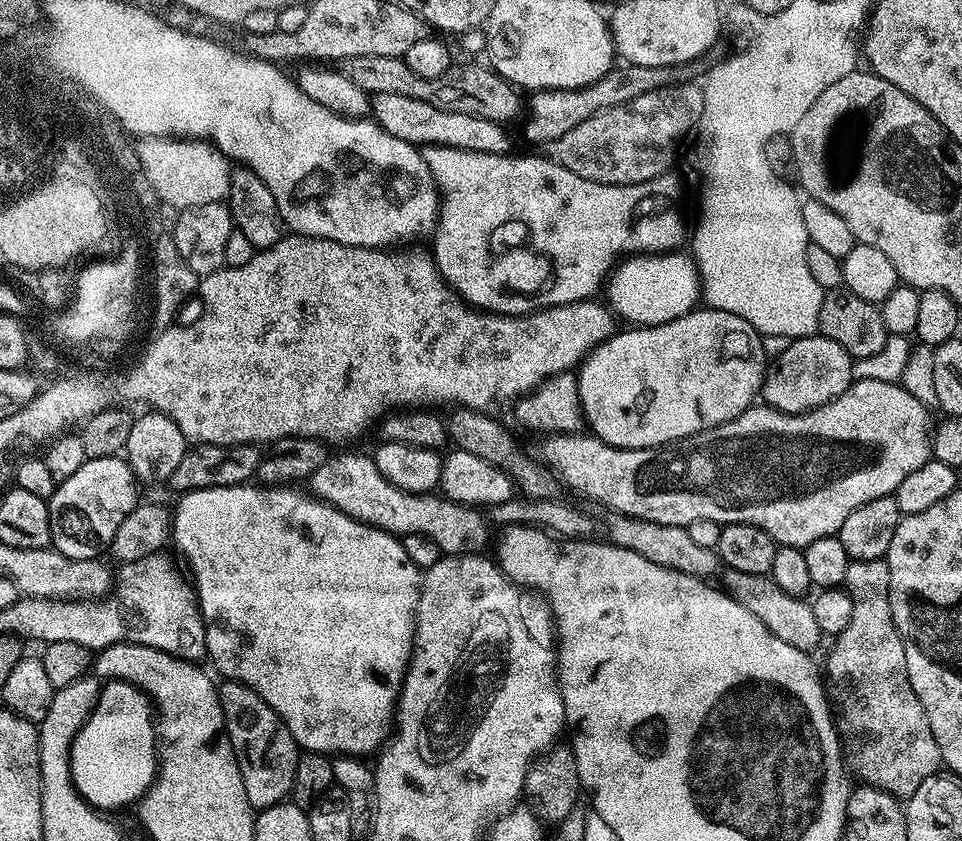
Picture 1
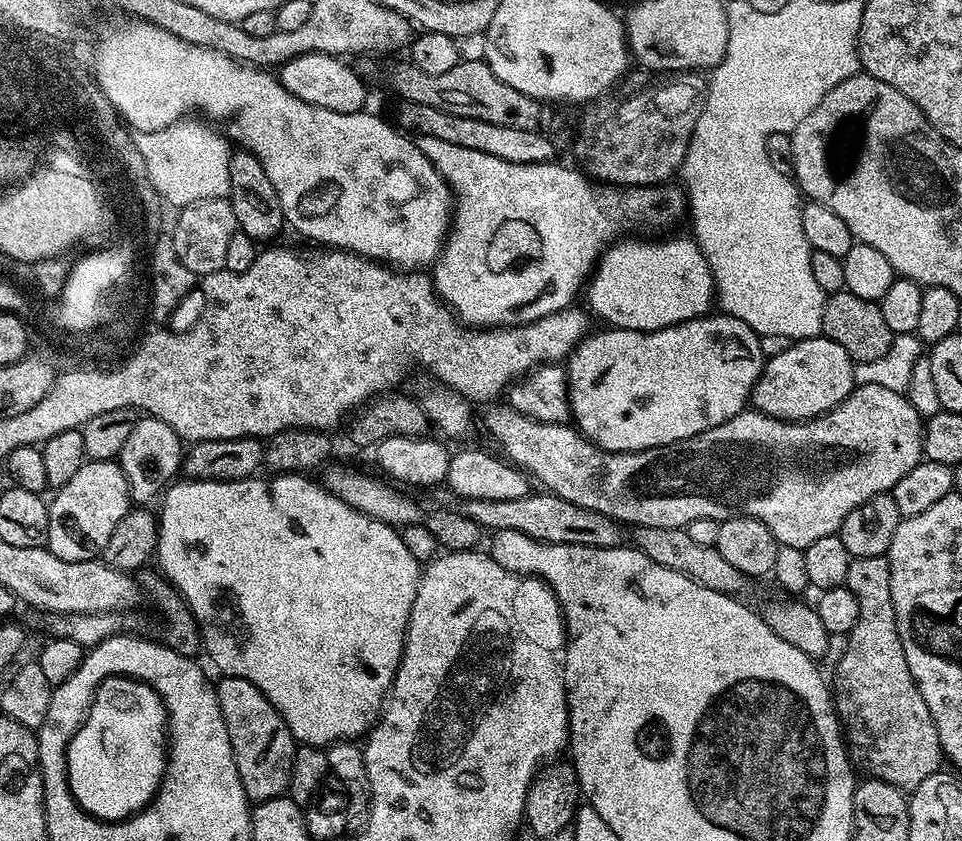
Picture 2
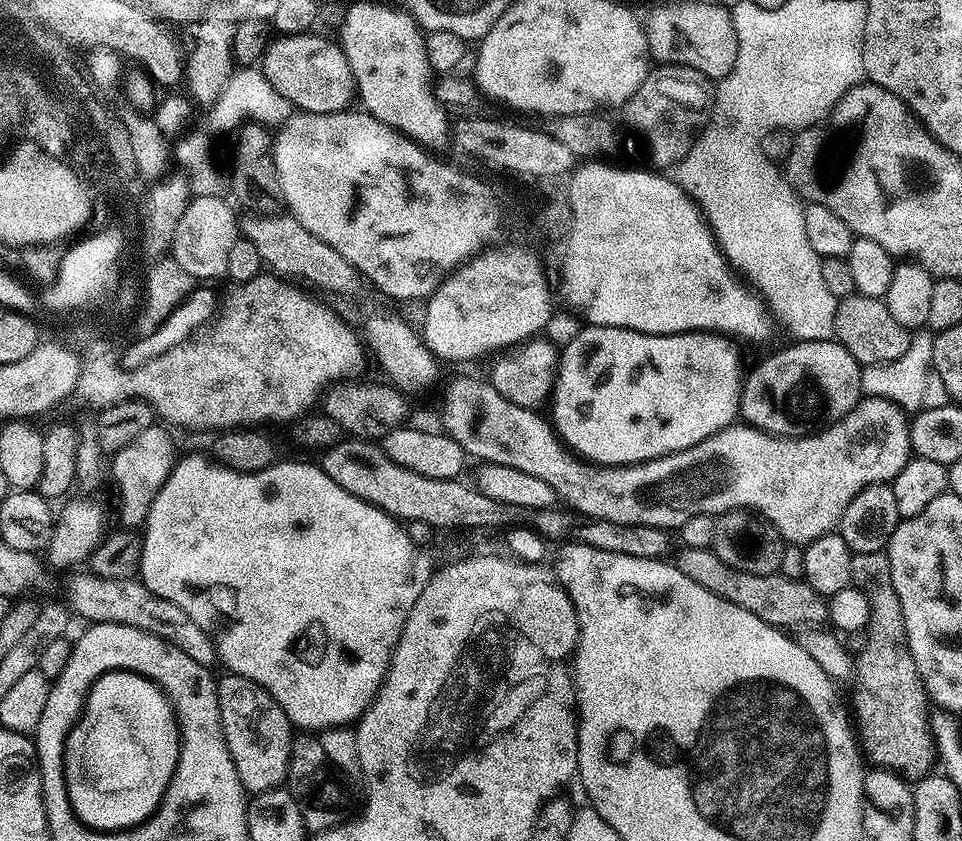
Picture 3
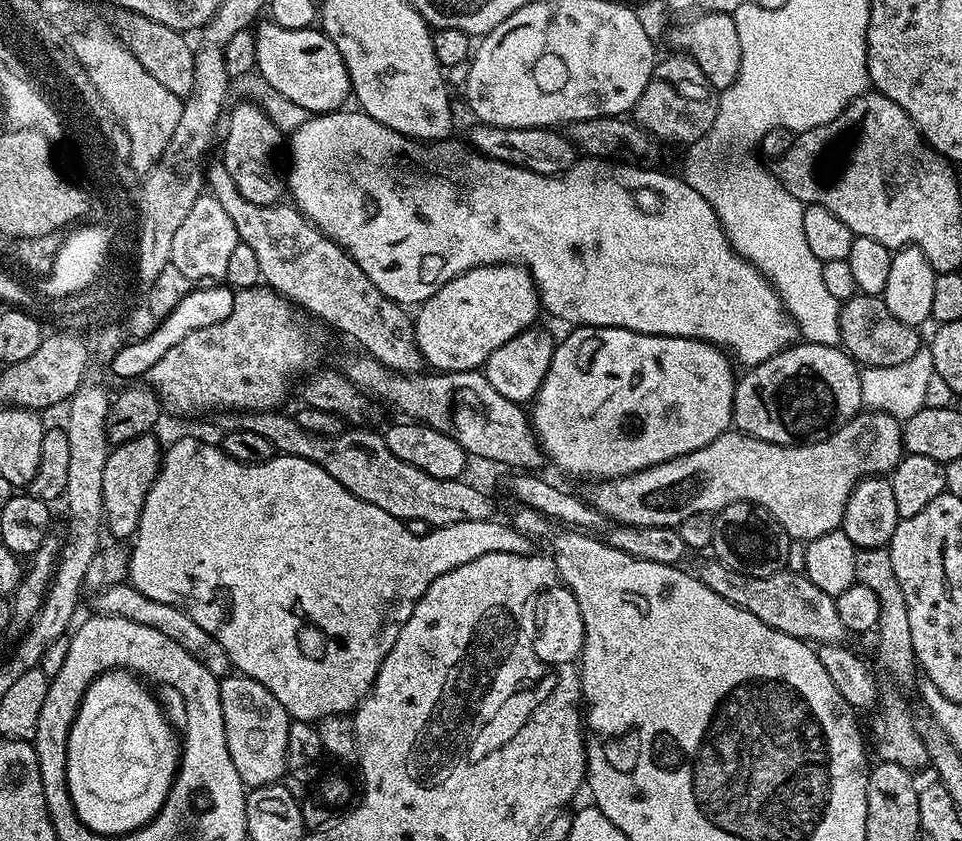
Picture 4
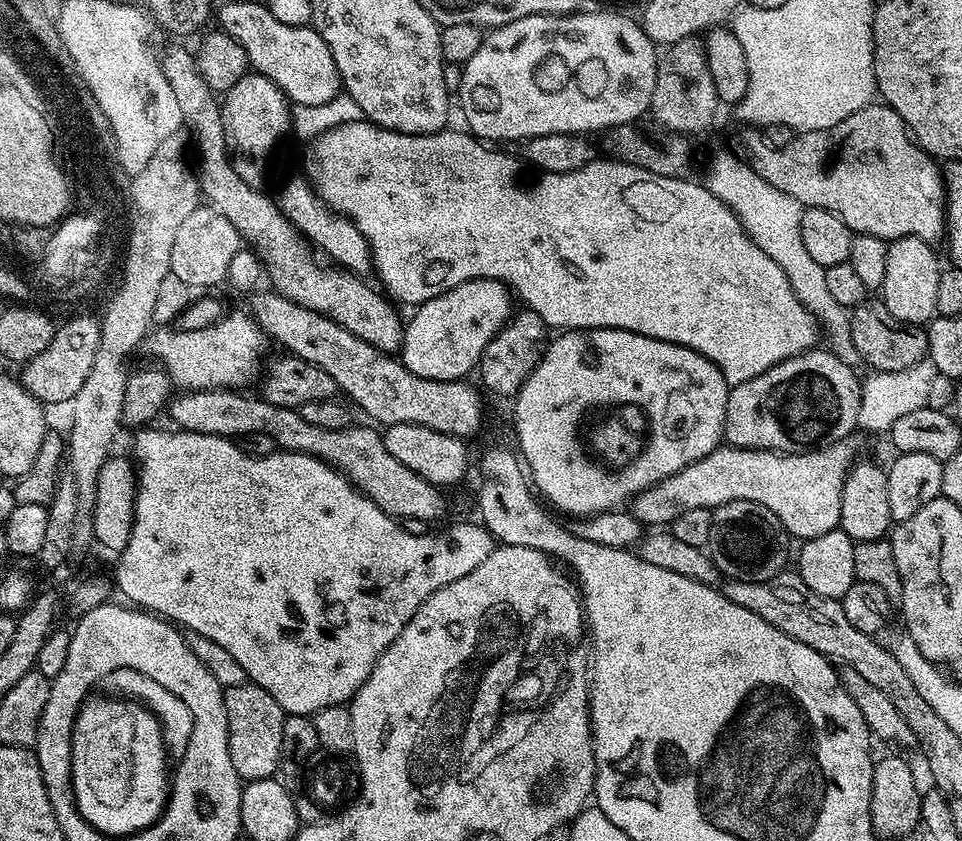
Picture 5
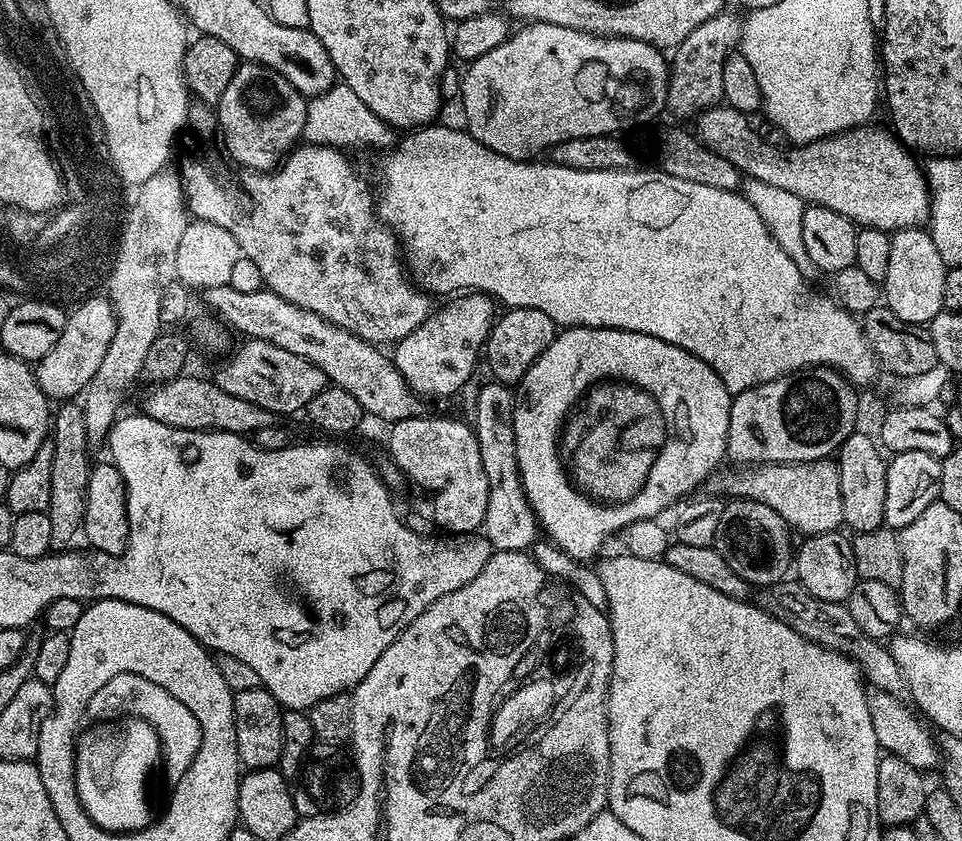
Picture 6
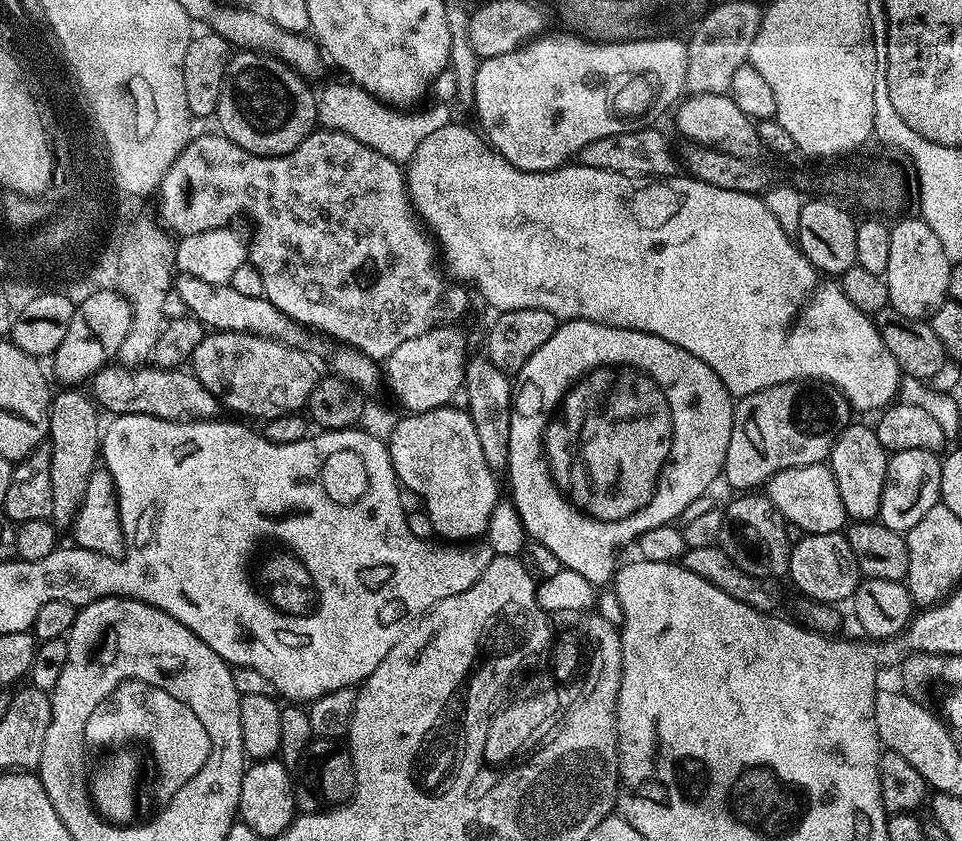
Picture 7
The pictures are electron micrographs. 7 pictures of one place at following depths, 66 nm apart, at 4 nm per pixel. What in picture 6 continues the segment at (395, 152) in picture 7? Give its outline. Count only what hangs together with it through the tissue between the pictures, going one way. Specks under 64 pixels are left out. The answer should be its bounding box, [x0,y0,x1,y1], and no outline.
[303,82,398,150]

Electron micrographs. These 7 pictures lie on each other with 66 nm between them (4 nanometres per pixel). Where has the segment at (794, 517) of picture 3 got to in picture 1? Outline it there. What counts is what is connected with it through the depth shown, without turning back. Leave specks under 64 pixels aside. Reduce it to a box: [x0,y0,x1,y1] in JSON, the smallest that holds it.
[688,379,934,549]

